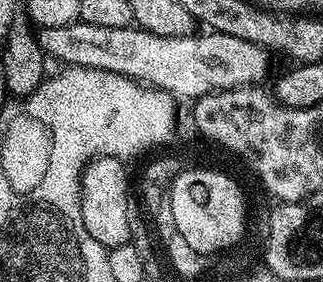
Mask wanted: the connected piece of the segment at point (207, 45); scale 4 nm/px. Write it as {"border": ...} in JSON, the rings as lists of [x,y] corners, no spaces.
{"border":[[[77,19],[71,25],[40,29],[38,40],[43,52],[49,58],[64,61],[60,63],[121,73],[124,77],[171,93],[176,99],[199,99],[218,89],[239,89],[241,85],[255,86],[263,82],[260,80],[268,73],[269,50],[235,35],[202,32],[161,35],[139,27],[98,27]]]}

